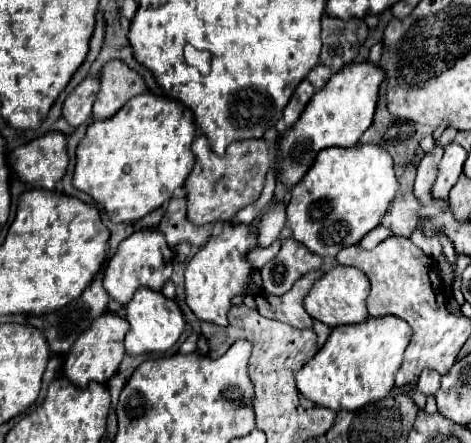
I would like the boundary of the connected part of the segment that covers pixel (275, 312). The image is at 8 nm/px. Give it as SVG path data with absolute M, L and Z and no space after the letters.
M321 269L317 271L309 271L307 275L303 275L289 293L277 297L277 295L267 295L267 293L257 293L255 301L257 301L257 309L263 317L267 319L275 319L275 321L283 321L289 323L297 329L311 329L313 319L309 317L309 313L303 309L303 299L309 293L309 289L313 287L313 283L323 275Z

